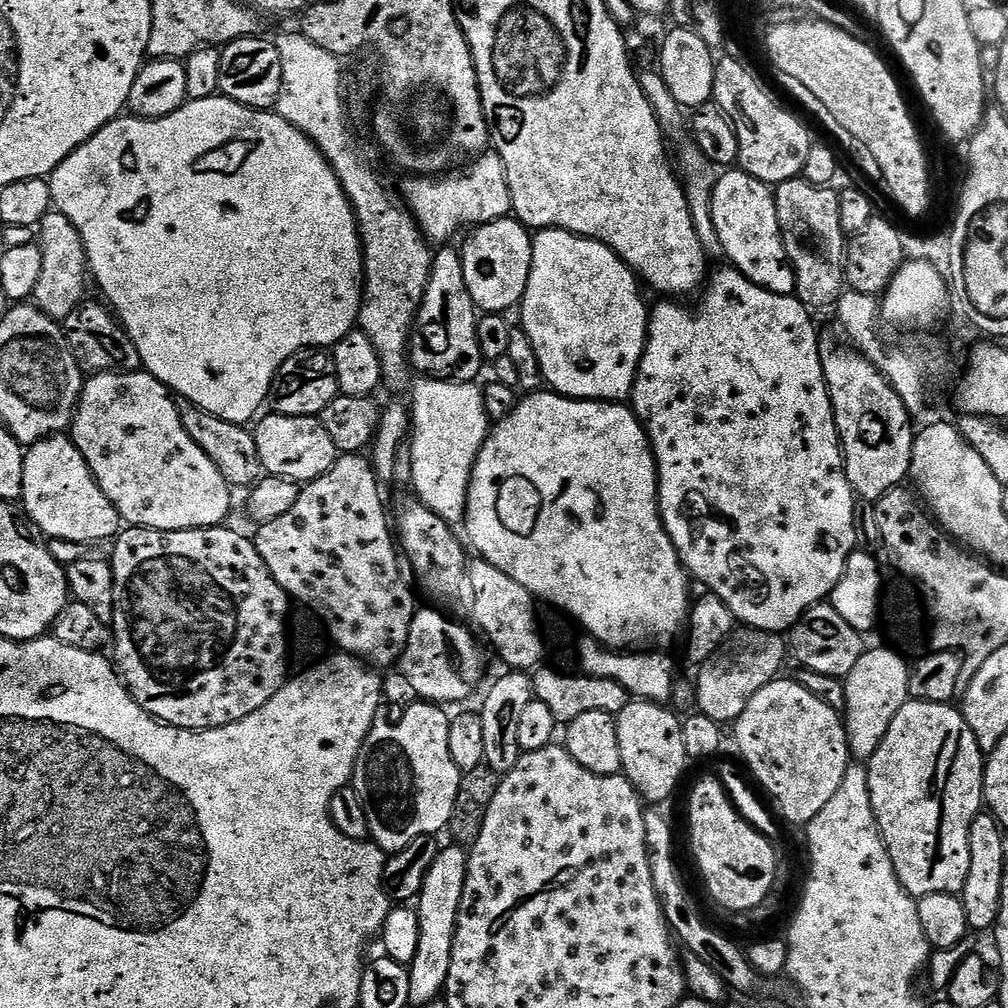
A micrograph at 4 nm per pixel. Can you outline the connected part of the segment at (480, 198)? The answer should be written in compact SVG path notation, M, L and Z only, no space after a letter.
M494 150L485 151L475 157L467 168L468 176L440 174L433 178L413 175L405 179L408 181L400 188L401 194L404 195L403 203L412 213L415 227L420 227L425 238L433 240L436 246L447 245L451 241L448 239L459 228L468 230L473 226L489 224L495 220L505 219L512 212L506 166L498 153Z

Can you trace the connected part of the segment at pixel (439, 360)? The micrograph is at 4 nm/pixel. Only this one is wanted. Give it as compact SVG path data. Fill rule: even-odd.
M452 246L441 247L437 252L440 253L436 257L431 257L428 281L418 300L406 356L411 367L420 371L421 377L471 384L477 379L480 367L486 364L478 350L478 309L468 293L461 253L457 249L455 252Z

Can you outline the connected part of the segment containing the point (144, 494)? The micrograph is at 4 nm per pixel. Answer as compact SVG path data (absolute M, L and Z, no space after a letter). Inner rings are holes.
M141 370L138 372L98 372L89 375L84 381L84 389L80 392L76 415L72 418L70 439L75 442L82 458L86 458L102 494L106 494L106 498L110 498L110 502L116 508L116 513L119 514L125 525L133 528L150 528L154 532L181 532L191 528L214 528L227 521L224 519L227 518L228 511L232 508L231 494L233 495L233 493L230 491L230 485L222 478L222 474L218 474L218 466L214 466L214 462L210 462L210 458L206 458L206 454L198 446L198 442L194 442L194 438L190 438L190 434L186 434L186 426L182 426L182 418L178 418L173 393L150 373Z

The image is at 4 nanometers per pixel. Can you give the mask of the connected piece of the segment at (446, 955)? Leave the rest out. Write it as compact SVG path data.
M441 847L424 879L418 897L418 954L408 968L412 1004L427 1006L431 1000L441 999L446 978L450 974L450 958L454 950L454 934L458 922L458 906L462 902L462 886L466 882L468 852L463 847Z

